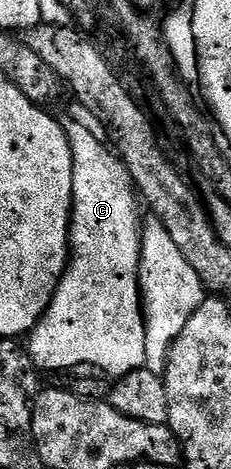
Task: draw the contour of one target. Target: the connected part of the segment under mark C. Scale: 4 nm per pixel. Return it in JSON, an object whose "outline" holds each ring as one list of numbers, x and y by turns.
{"outline":[[68,117,60,120,73,162,73,216,69,218,69,264,59,281,45,316,27,336,27,350,34,368,68,373,73,365,84,362,99,365,111,377,142,370,147,357,147,333,141,298,141,228,142,208,125,162,107,146,106,140,94,137,86,127]]}

